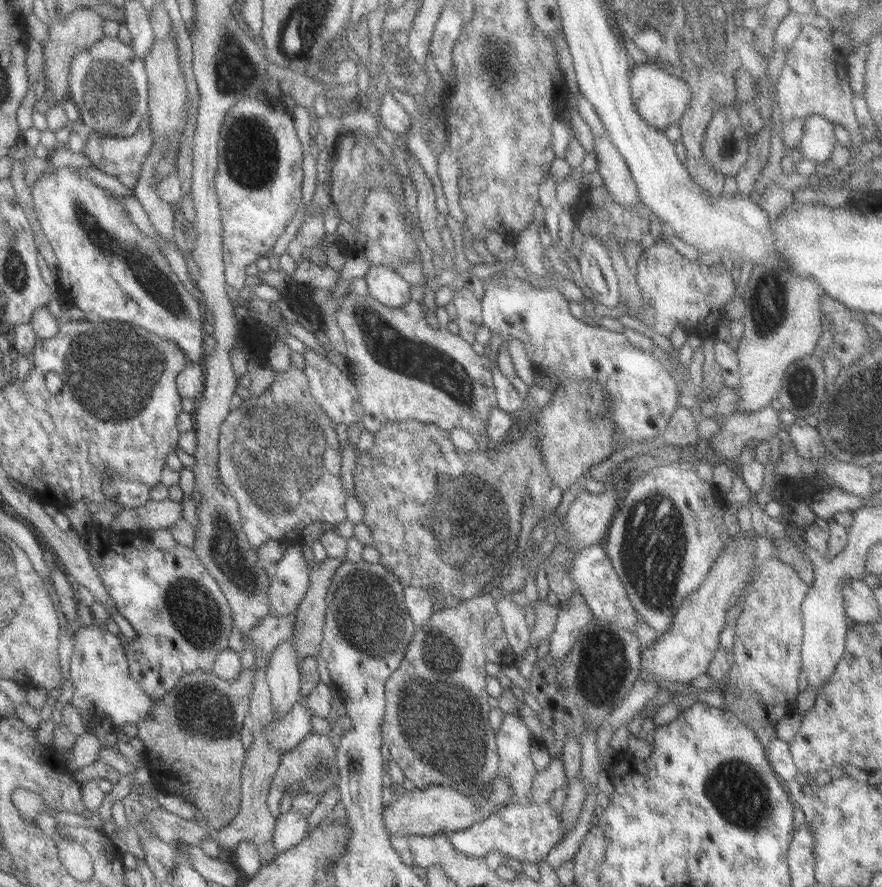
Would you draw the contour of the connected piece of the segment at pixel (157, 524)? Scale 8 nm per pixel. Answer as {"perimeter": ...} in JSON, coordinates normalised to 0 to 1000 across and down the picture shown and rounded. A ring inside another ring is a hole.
{"perimeter":[[[170,563],[161,570],[153,572],[159,599],[171,601],[180,595],[192,595],[207,584],[207,570],[193,563]]]}

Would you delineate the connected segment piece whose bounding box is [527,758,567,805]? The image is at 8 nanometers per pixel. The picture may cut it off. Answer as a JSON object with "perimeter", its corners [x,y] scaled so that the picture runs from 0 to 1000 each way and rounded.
{"perimeter":[[[636,855],[625,857],[622,864],[616,870],[610,870],[602,884],[602,892],[598,903],[617,908],[622,904],[626,893],[639,890],[643,877],[639,873],[638,859]]]}

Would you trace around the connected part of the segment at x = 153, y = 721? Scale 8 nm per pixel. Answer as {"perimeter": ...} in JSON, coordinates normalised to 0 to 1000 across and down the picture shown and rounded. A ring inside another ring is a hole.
{"perimeter":[[[289,750],[274,754],[272,760],[262,768],[252,767],[247,761],[244,761],[239,756],[220,756],[215,760],[209,760],[205,762],[205,766],[202,767],[200,773],[193,779],[189,780],[179,791],[175,791],[168,807],[160,812],[155,816],[156,820],[156,832],[161,834],[164,841],[164,859],[168,861],[169,870],[172,875],[172,882],[179,886],[179,891],[184,892],[188,895],[200,895],[200,897],[206,897],[207,901],[215,903],[215,905],[222,910],[226,914],[226,918],[231,920],[236,930],[240,935],[249,935],[256,932],[264,923],[270,919],[272,913],[272,904],[273,904],[273,870],[277,864],[278,858],[278,846],[274,842],[274,837],[272,835],[272,824],[274,823],[274,818],[278,815],[278,808],[280,807],[280,803],[282,799],[282,794],[285,790],[285,785],[288,778],[287,764],[289,761]],[[190,882],[197,882],[195,886],[204,886],[204,888],[200,888],[200,891],[193,891],[187,884]]]}

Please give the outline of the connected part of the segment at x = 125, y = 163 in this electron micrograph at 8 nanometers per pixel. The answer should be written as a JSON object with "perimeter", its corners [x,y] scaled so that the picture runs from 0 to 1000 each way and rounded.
{"perimeter":[[[167,134],[159,139],[156,148],[147,154],[122,154],[104,148],[93,172],[104,183],[107,189],[116,192],[122,198],[134,201],[143,212],[151,213],[156,205],[163,179],[171,170],[173,161],[175,152],[170,148]]]}

